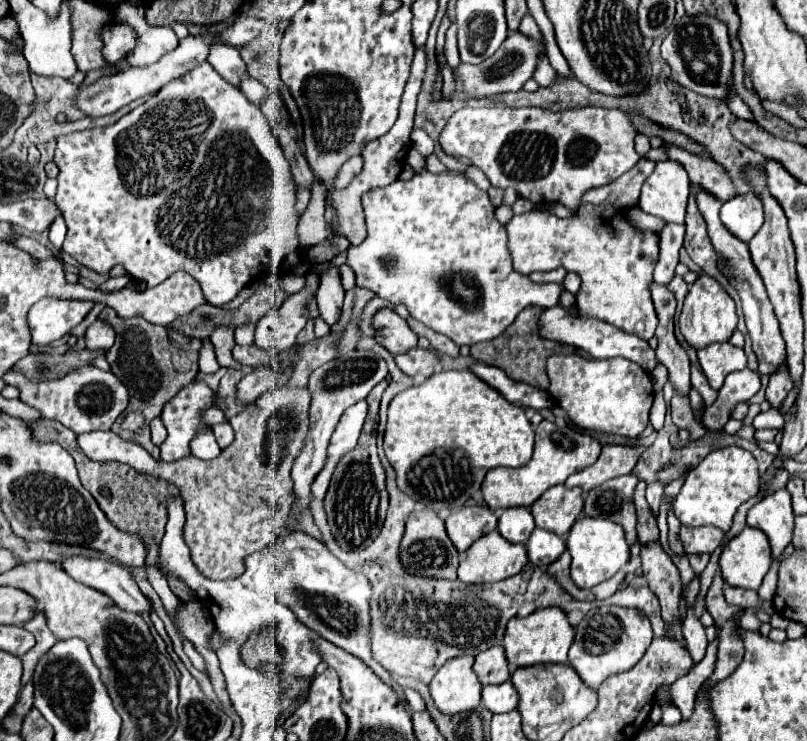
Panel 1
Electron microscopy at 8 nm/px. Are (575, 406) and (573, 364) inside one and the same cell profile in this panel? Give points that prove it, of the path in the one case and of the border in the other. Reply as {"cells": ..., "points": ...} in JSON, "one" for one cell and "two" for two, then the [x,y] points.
{"cells":"one","points":[[573,398]]}

